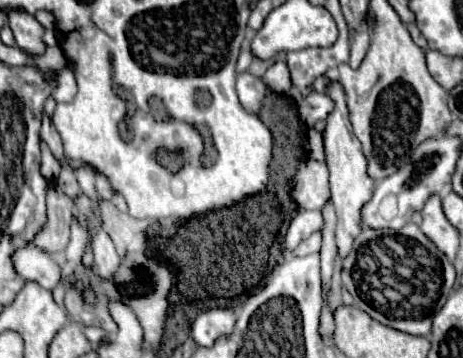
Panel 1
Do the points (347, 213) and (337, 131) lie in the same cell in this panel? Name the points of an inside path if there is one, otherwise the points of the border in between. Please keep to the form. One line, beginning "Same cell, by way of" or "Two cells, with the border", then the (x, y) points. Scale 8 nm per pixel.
Same cell, by way of (355, 164)

